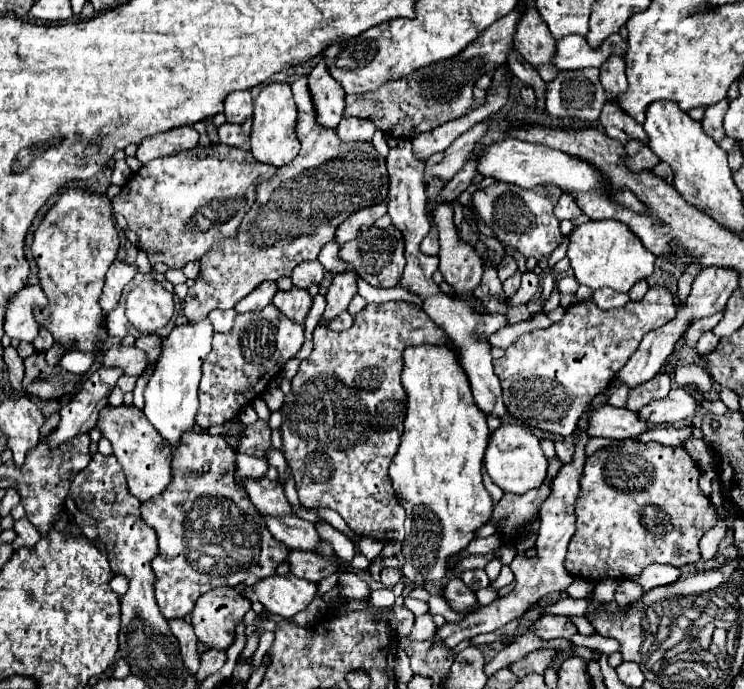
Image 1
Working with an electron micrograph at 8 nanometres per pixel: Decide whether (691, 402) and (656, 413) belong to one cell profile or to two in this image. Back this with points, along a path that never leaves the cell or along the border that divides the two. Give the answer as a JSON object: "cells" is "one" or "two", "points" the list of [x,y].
{"cells":"one","points":[[673,405]]}

